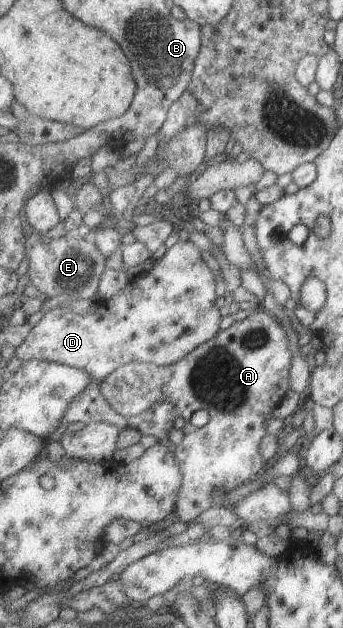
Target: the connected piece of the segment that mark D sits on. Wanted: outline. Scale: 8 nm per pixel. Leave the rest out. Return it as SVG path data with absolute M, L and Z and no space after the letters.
M177 241L161 260L154 261L154 267L147 273L140 274L130 283L113 295L109 300L96 301L96 307L87 314L75 313L67 308L51 308L42 316L40 321L32 328L26 341L16 348L16 356L22 361L42 360L44 362L58 362L67 366L85 369L91 373L90 380L84 383L81 392L76 396L76 401L69 405L65 413L65 421L70 423L108 422L117 425L120 429L136 428L143 435L153 435L159 443L168 445L170 431L174 429L176 419L181 416L180 410L172 402L156 402L150 409L140 415L124 417L120 415L112 404L104 397L103 381L115 369L130 362L150 362L157 366L175 364L183 357L193 352L199 345L210 341L220 329L222 313L216 307L216 279L212 269L206 265L200 247L192 241Z

